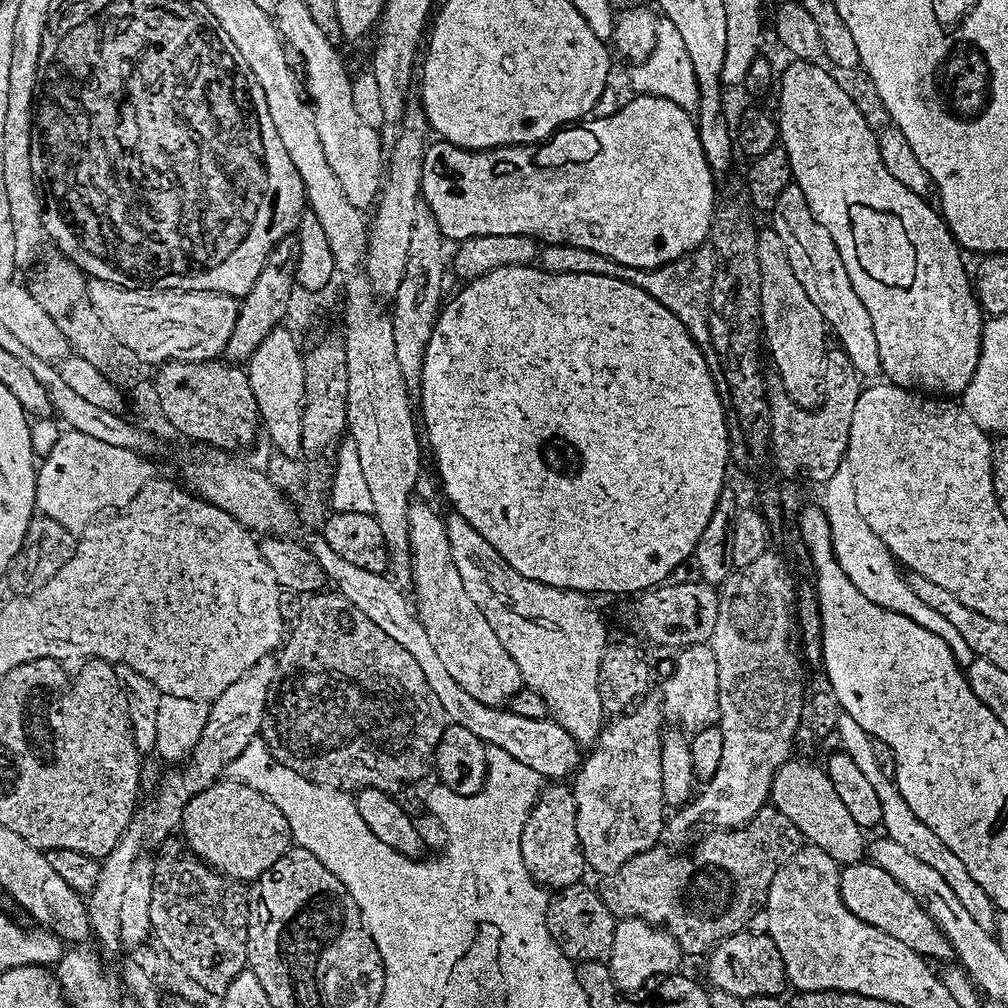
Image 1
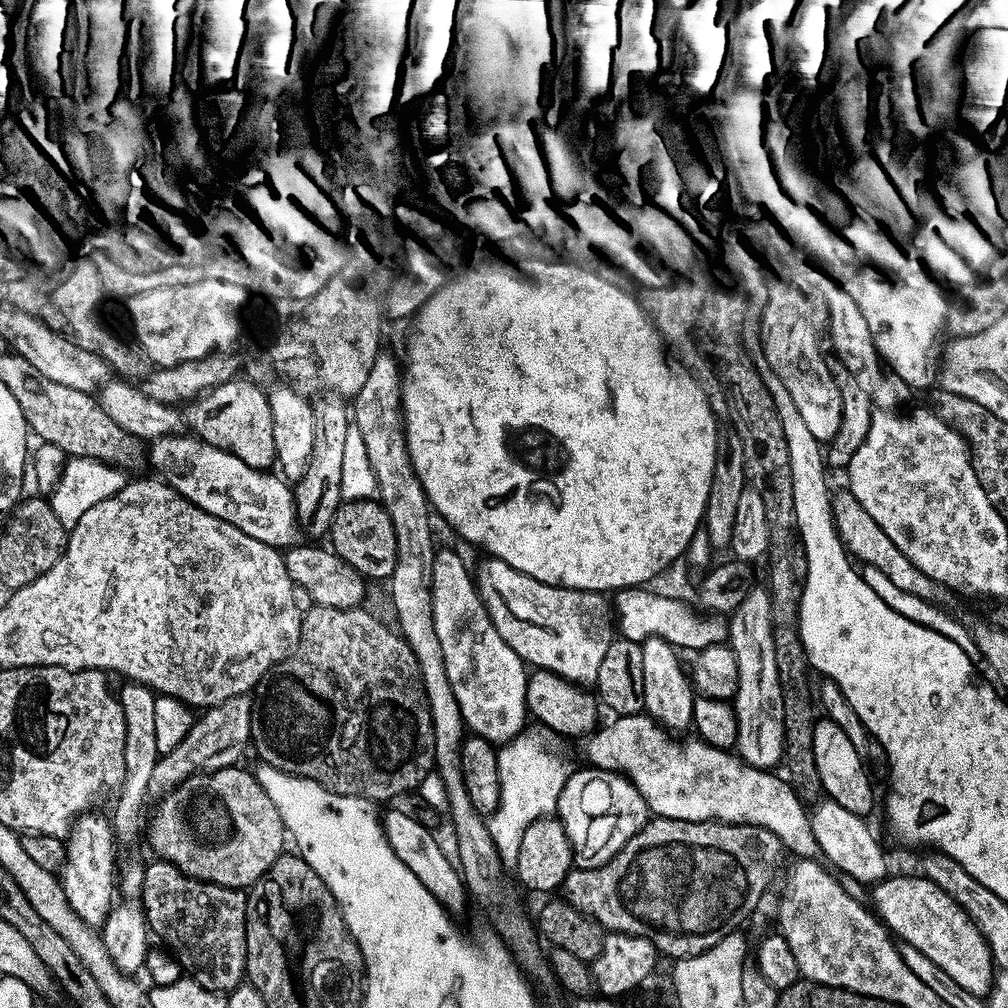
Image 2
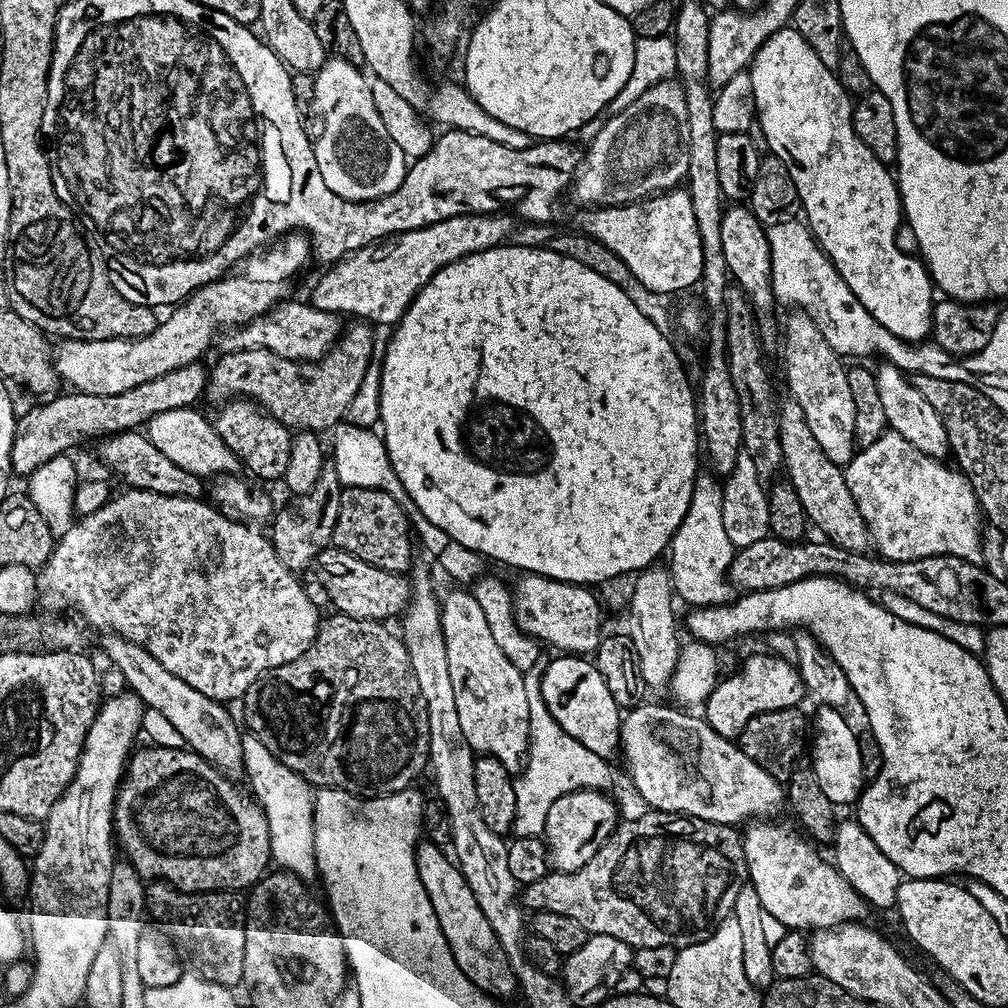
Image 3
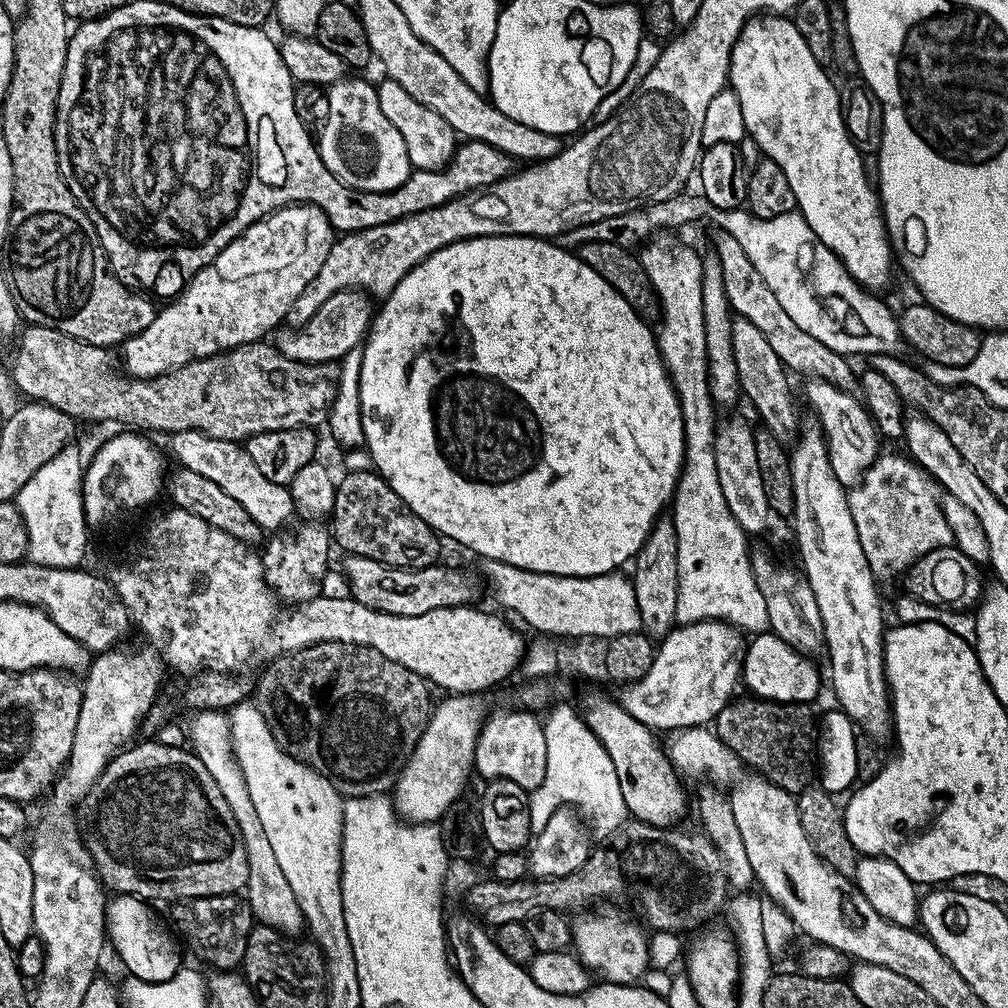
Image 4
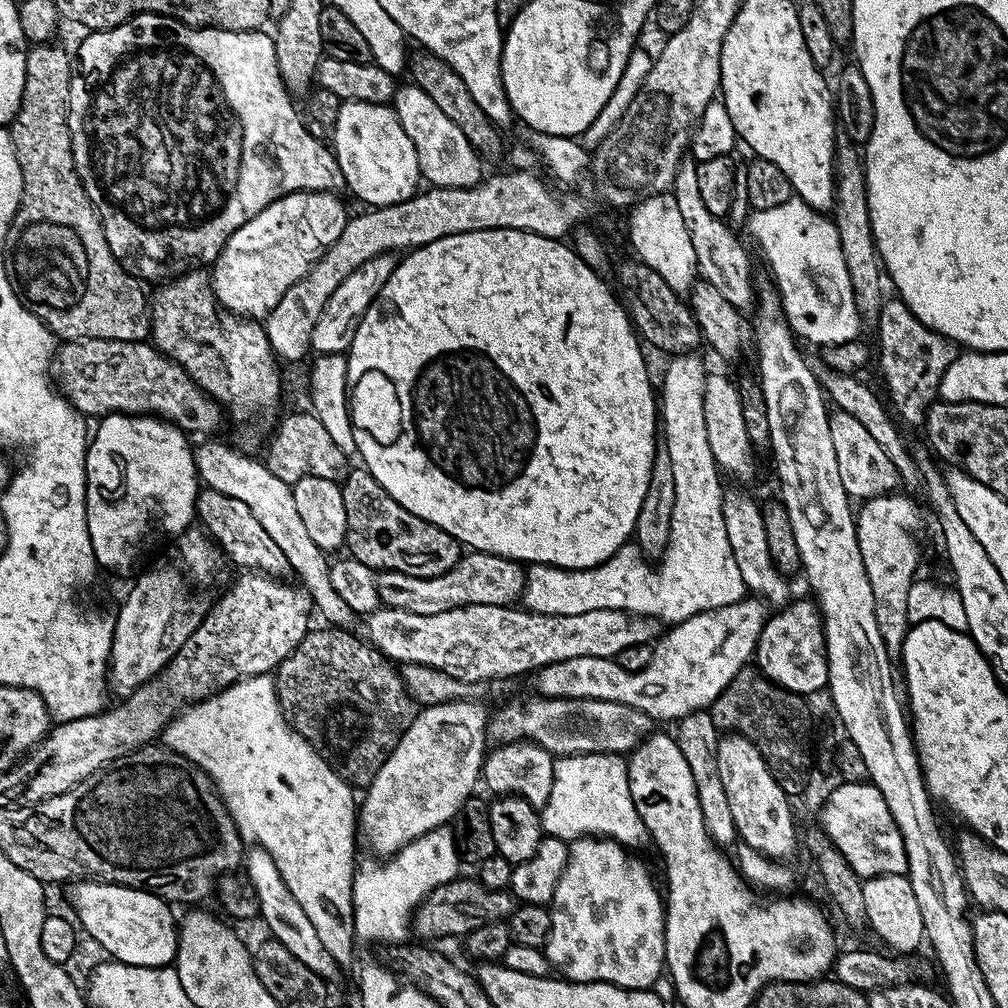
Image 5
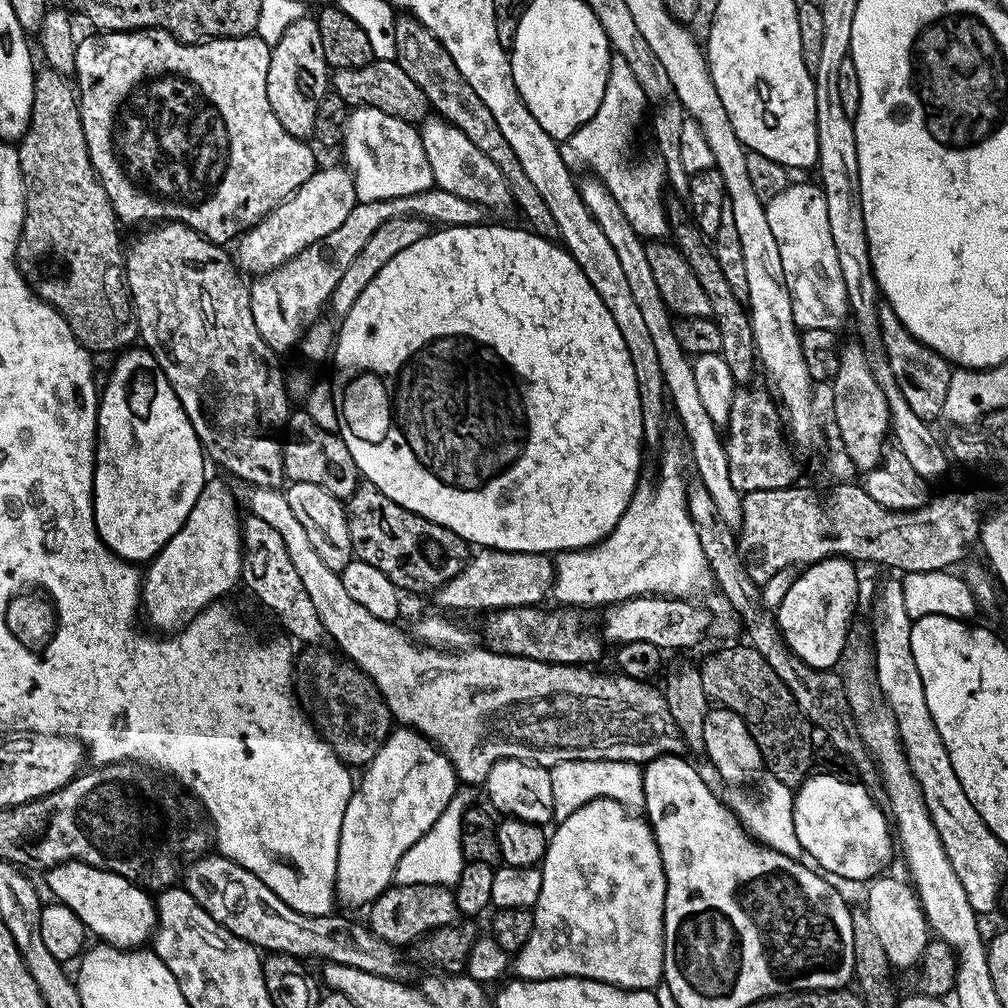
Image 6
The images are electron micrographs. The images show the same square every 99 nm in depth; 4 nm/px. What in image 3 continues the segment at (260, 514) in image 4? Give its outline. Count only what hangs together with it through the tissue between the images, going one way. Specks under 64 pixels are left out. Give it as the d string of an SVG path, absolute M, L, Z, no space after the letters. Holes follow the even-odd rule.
M193 406L154 414L146 425L146 434L150 442L154 442L154 446L162 450L166 458L170 458L170 462L182 466L182 470L192 472L198 477L208 478L211 472L214 472L213 474L235 473L238 468L235 454L216 433L215 423L209 417L207 420L198 409L200 408Z

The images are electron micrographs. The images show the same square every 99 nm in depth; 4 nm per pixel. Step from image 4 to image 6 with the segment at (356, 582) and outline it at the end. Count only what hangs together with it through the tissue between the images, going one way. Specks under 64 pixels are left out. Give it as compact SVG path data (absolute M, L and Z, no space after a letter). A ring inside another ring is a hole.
M480 548L473 551L468 558L468 565L457 574L454 578L450 578L450 582L446 582L442 587L435 589L434 597L436 596L437 609L448 610L444 608L461 608L464 612L484 612L487 608L491 610L515 610L517 608L531 608L533 606L540 606L544 599L549 599L552 582L554 579L554 560L551 555L543 552L507 552L506 550L498 550L497 548Z

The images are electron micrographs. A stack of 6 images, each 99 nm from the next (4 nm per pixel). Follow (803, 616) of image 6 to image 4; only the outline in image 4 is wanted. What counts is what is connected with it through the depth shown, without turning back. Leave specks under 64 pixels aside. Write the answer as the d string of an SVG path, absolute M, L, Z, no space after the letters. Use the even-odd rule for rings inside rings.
M770 630L753 635L747 641L742 665L742 684L749 688L753 697L762 700L777 700L779 704L808 704L820 692L820 672L813 661L804 653L794 650L790 645L774 635Z

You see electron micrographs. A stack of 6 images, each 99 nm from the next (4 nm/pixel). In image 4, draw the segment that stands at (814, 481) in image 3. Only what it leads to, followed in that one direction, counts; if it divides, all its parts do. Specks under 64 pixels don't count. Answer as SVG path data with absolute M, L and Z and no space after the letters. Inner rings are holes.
M736 322L731 331L733 338L734 361L737 366L737 378L740 380L741 393L756 407L760 415L759 423L768 428L774 438L785 446L795 441L801 427L800 412L796 409L796 400L792 397L792 388L788 385L790 372L780 361L778 354L766 342L765 335L750 322Z

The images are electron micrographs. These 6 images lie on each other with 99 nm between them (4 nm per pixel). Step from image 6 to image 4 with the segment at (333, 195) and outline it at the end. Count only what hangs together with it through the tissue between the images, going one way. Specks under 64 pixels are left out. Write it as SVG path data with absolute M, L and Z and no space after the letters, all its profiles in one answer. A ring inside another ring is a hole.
M289 204L287 208L271 212L257 224L251 224L243 234L234 238L234 242L230 242L230 246L226 246L226 250L217 254L210 264L190 277L183 285L184 293L173 304L161 307L154 322L150 322L146 330L124 341L123 371L138 380L155 380L158 376L175 372L192 360L207 360L210 356L227 352L229 348L263 341L267 332L275 333L287 321L288 312L294 306L298 294L302 294L302 290L314 282L333 243L332 223L317 204Z

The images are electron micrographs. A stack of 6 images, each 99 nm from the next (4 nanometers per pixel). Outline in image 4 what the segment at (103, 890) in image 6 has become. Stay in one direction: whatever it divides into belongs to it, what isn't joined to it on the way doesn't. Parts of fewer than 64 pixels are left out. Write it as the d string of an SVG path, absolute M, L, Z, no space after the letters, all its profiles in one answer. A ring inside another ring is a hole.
M116 894L106 904L106 936L124 963L127 975L146 982L166 982L180 971L181 945L164 936L164 928L152 917L149 901Z

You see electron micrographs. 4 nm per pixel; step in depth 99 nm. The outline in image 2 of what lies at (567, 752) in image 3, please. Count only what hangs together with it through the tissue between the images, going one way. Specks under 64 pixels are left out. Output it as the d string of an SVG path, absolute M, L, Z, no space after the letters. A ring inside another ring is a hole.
M531 730L521 732L503 745L497 751L496 761L500 778L500 805L486 821L490 838L496 844L501 859L505 865L512 866L521 859L520 839L529 831L531 824L555 813L570 768L548 749L547 742L538 733Z

